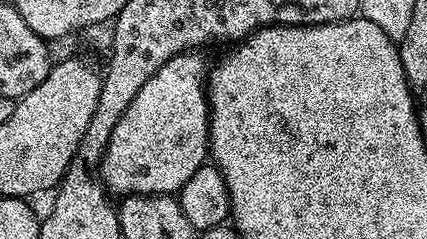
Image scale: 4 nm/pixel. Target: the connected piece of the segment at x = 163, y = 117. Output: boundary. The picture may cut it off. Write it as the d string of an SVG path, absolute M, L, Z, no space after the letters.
M193 50L170 58L170 62L166 62L166 66L162 66L162 70L158 70L158 74L154 74L154 78L150 78L142 90L138 90L138 98L130 102L126 114L118 118L118 126L114 126L114 134L110 134L108 150L98 165L98 175L109 193L116 195L117 192L120 198L179 193L209 159L206 77L210 64L200 55L199 51Z

